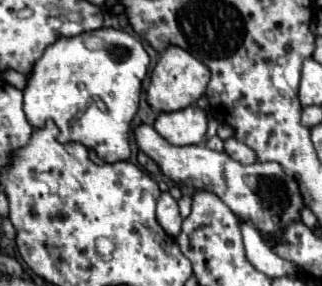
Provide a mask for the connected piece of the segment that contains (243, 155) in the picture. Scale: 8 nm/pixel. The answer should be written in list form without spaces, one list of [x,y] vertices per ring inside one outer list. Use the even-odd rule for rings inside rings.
[[[231,137],[231,139],[227,139],[227,141],[225,141],[225,151],[227,151],[233,159],[237,159],[239,163],[245,163],[245,165],[249,165],[249,163],[255,163],[255,161],[257,161],[255,151],[253,151],[251,147],[247,147],[245,143],[237,141],[235,137]]]

